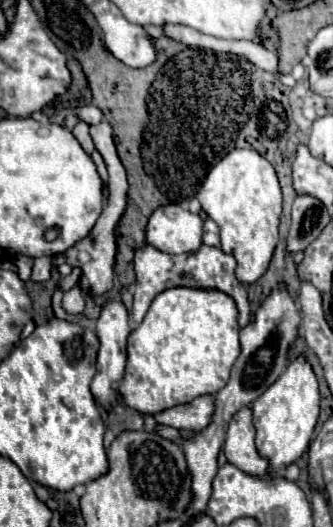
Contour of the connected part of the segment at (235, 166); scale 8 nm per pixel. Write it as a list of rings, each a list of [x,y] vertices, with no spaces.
[[[234,149],[210,169],[196,197],[208,217],[220,227],[222,251],[234,255],[238,261],[238,281],[254,283],[266,271],[279,241],[283,196],[270,161],[266,161],[256,149]]]

